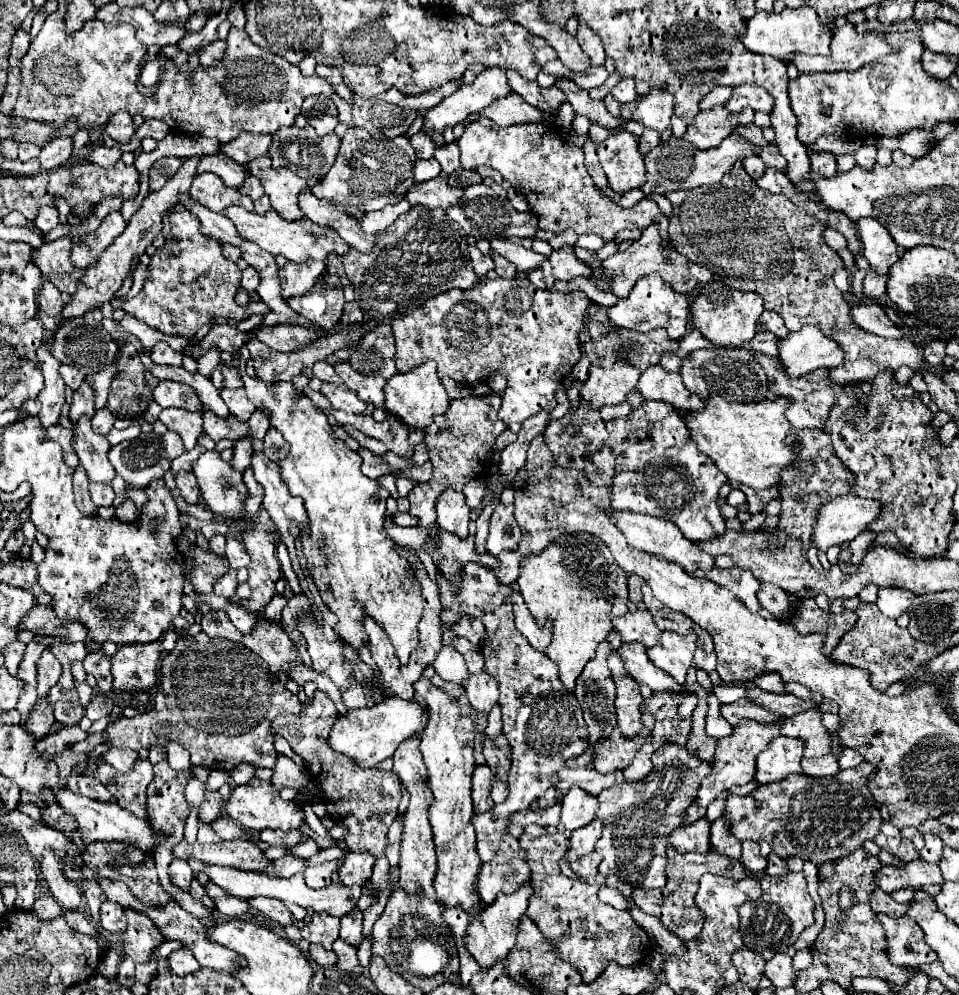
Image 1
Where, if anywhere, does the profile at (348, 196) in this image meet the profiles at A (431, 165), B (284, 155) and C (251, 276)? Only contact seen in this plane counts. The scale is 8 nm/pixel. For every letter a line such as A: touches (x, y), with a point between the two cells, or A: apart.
A: touches (413, 171)
B: touches (333, 163)
C: apart

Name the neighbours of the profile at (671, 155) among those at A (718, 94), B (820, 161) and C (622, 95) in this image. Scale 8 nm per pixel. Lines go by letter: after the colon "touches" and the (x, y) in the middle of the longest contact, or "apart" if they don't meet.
A: apart
B: apart
C: apart

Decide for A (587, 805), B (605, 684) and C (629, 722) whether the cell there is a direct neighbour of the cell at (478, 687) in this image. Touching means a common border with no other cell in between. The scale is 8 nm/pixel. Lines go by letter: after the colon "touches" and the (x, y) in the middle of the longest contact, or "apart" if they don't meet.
A: apart
B: apart
C: apart

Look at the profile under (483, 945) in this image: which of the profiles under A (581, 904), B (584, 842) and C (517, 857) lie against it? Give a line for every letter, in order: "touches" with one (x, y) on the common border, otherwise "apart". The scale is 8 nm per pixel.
A: touches (529, 896)
B: apart
C: touches (505, 893)

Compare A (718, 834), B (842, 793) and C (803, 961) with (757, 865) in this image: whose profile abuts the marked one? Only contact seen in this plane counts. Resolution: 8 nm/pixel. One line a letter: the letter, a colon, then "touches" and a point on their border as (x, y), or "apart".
A: touches (740, 850)
B: touches (750, 840)
C: apart

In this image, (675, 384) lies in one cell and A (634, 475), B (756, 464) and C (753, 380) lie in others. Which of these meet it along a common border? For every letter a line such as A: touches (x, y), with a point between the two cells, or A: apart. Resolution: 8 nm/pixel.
A: touches (663, 401)
B: touches (697, 410)
C: touches (687, 388)

